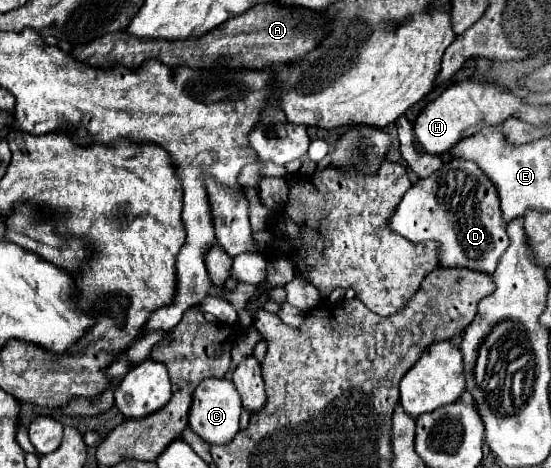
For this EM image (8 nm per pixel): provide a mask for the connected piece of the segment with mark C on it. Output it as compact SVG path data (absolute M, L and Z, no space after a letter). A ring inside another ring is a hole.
M208 377L204 379L196 389L190 405L190 415L188 415L188 425L208 443L228 443L236 431L238 431L238 421L240 421L240 411L242 411L242 401L240 395L234 387L232 381L228 379L216 379Z

